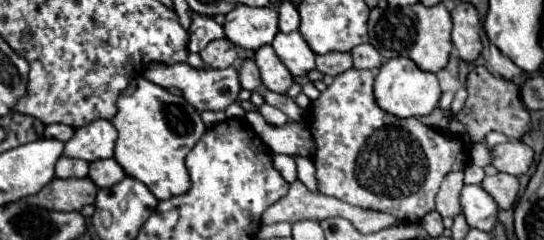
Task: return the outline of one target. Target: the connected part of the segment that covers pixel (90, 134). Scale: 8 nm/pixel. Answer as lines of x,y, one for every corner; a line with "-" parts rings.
96,120
90,126
76,128
74,136
64,144
64,156
86,162
112,158
116,140
118,132
114,124
110,120

